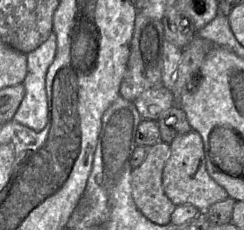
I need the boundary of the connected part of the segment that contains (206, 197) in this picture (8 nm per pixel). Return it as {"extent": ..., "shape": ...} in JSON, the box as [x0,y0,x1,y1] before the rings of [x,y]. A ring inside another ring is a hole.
{"extent":[162,131,228,211],"shape":[[[197,131],[179,135],[169,145],[170,154],[163,168],[162,186],[174,205],[190,204],[199,211],[206,211],[214,203],[228,197],[226,190],[210,177],[206,169],[203,140]]]}

